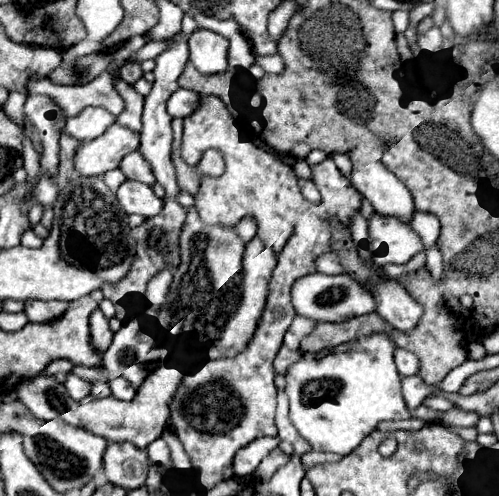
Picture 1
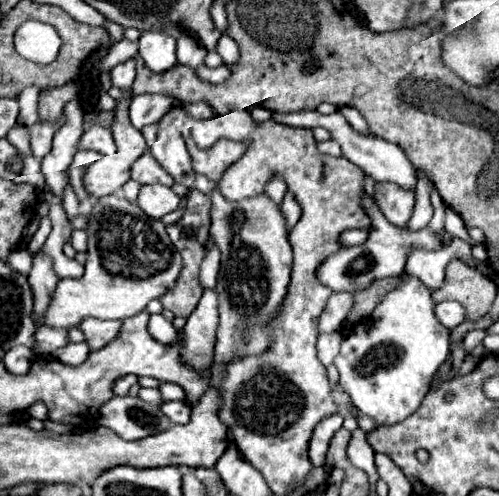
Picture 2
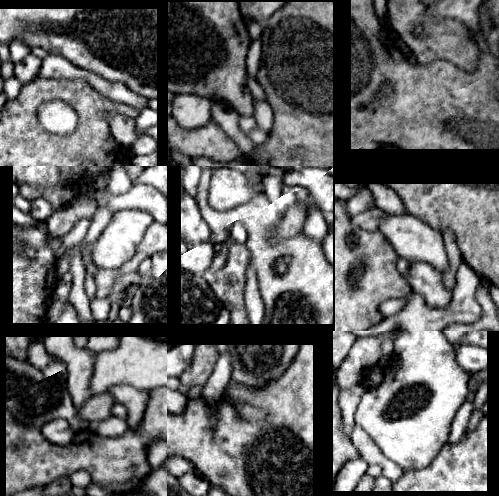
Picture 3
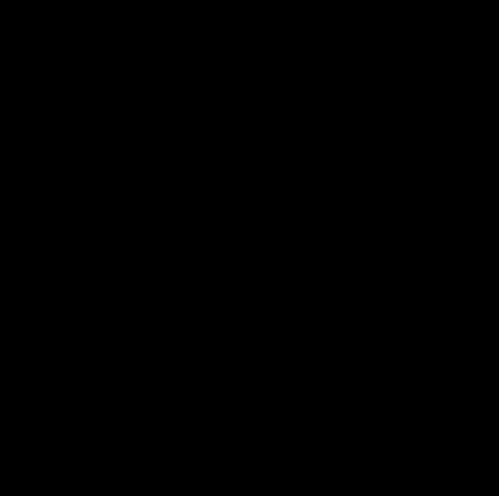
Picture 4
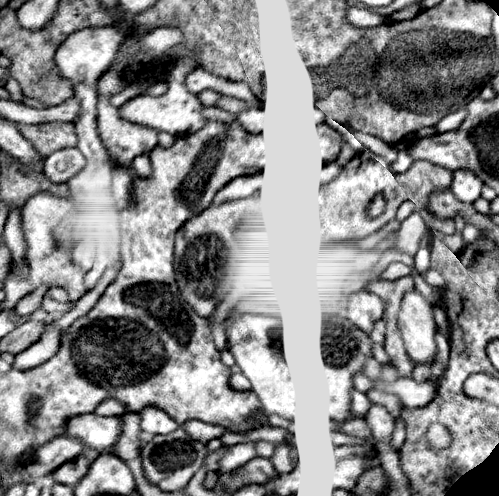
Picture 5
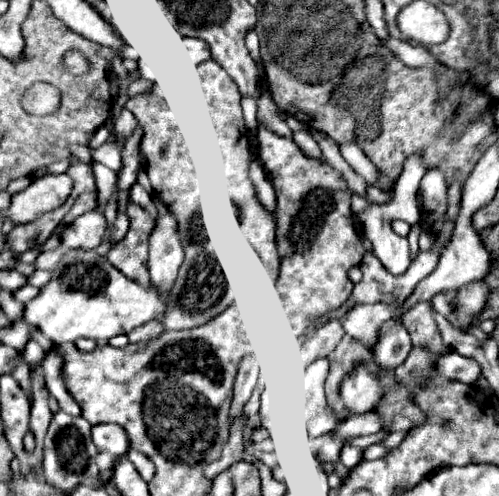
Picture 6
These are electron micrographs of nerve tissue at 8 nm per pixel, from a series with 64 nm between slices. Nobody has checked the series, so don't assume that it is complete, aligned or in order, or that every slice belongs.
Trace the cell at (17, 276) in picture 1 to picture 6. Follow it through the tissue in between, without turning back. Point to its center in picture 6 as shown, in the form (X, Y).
(85, 297)

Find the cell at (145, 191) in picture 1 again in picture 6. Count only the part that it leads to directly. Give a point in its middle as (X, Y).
(87, 231)

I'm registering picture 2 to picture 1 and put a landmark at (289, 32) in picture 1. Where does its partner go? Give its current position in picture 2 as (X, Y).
(230, 12)

